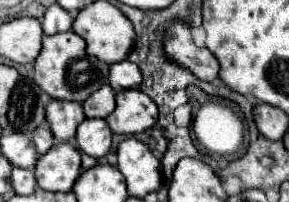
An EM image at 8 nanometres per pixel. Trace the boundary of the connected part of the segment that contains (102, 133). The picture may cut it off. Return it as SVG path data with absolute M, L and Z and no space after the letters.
M86 118L76 130L76 142L78 148L88 156L102 158L110 150L112 132L102 118L92 118L92 120Z

